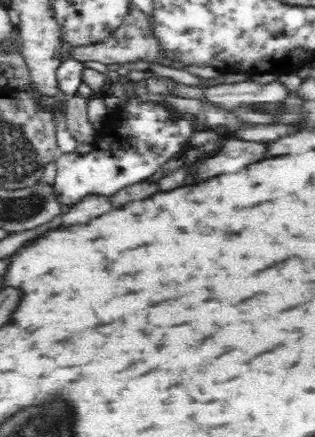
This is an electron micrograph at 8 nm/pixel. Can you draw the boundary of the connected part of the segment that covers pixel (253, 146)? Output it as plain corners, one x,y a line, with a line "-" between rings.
239,138
224,140
222,145
199,165
197,179
207,179
215,173
235,173
251,163
265,159
269,142
247,141

